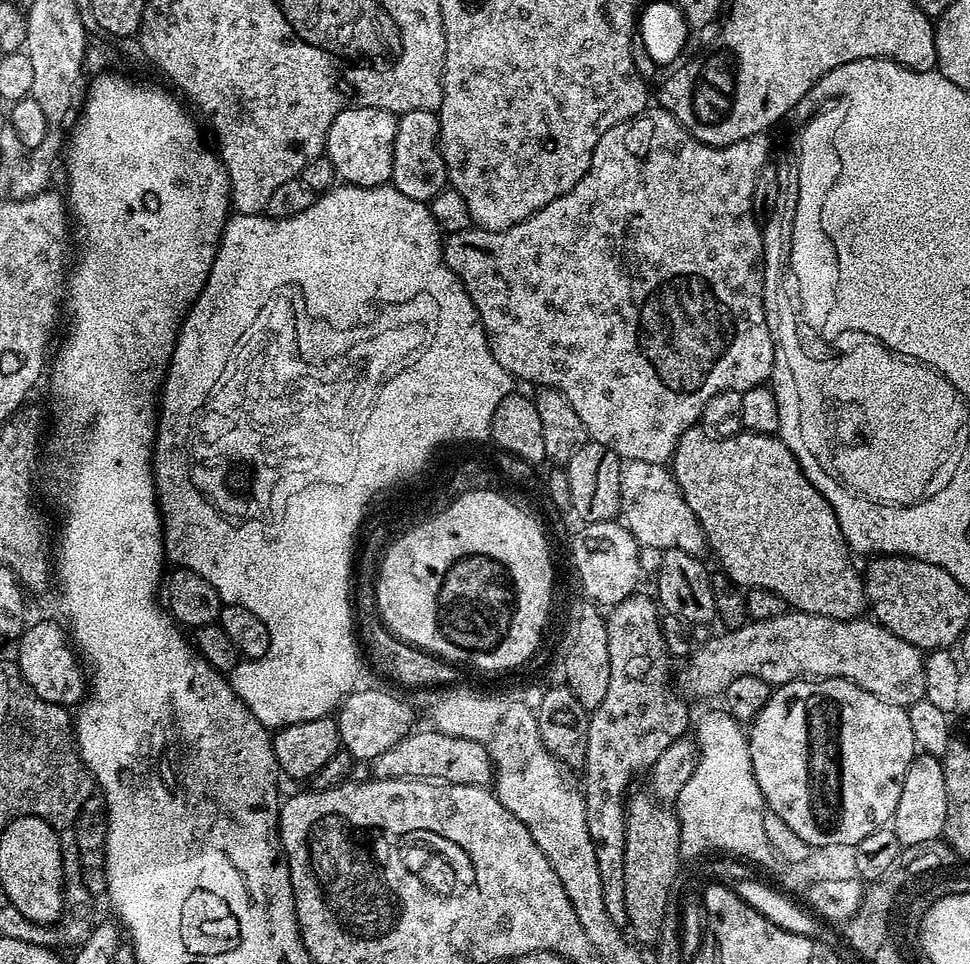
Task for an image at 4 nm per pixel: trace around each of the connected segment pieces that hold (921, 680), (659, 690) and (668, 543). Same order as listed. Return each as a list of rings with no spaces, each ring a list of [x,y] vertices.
[[[785,611],[784,615],[769,620],[753,620],[740,628],[723,633],[717,640],[704,644],[693,651],[684,673],[679,673],[678,688],[688,696],[719,697],[734,682],[734,678],[753,676],[762,678],[770,686],[789,684],[791,680],[801,678],[827,678],[837,676],[858,685],[862,690],[874,694],[899,708],[908,709],[912,704],[926,696],[926,656],[921,649],[910,642],[898,638],[872,618],[855,620],[835,620],[825,616],[815,616],[809,612]]]
[[[634,595],[607,613],[610,687],[606,690],[606,698],[602,698],[602,706],[594,709],[588,721],[586,758],[583,763],[583,767],[588,768],[588,777],[582,780],[587,806],[586,826],[590,830],[598,858],[602,898],[610,918],[614,918],[614,922],[621,926],[628,922],[624,881],[628,787],[635,782],[636,776],[643,772],[645,775],[651,770],[654,762],[658,762],[663,752],[675,740],[681,739],[688,728],[685,701],[672,697],[674,660],[664,641],[662,612],[657,601],[649,596]]]
[[[629,461],[621,469],[620,507],[624,527],[632,531],[636,541],[645,549],[677,548],[686,550],[691,556],[700,556],[705,551],[702,526],[687,504],[674,475],[665,465]]]

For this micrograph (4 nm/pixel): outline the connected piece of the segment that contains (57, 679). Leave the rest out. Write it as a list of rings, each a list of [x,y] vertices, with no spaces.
[[[40,620],[37,624],[29,623],[24,631],[18,637],[20,649],[14,657],[15,663],[20,669],[22,678],[34,690],[38,698],[42,698],[47,704],[61,704],[63,706],[79,705],[85,699],[86,688],[84,692],[84,680],[86,684],[86,672],[74,651],[70,638],[63,627],[51,624],[48,620]]]

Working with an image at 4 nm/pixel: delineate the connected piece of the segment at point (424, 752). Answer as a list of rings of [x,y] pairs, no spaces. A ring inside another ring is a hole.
[[[435,730],[413,731],[397,742],[388,752],[383,752],[374,761],[374,772],[380,778],[403,778],[405,780],[427,780],[445,784],[493,783],[494,769],[488,759],[488,752],[476,740],[454,738]]]

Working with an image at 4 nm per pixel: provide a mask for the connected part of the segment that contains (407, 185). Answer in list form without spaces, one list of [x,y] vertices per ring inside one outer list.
[[[410,110],[399,113],[394,138],[394,166],[391,187],[406,198],[430,202],[448,184],[448,171],[440,153],[440,118],[430,110]]]

